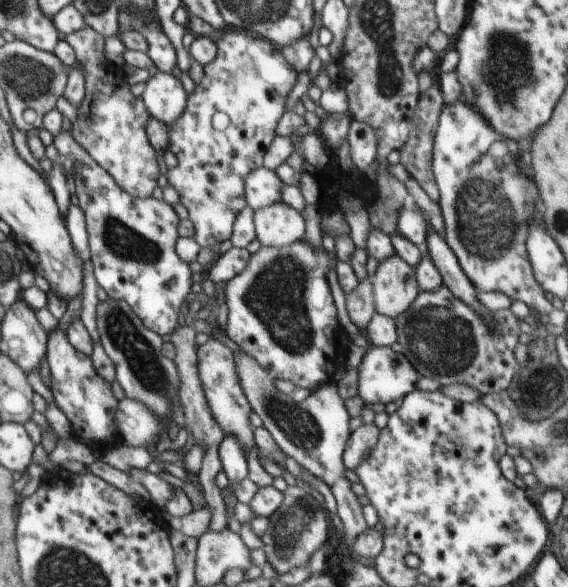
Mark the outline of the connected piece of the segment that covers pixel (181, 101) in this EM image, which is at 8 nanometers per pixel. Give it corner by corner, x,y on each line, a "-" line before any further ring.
159,71
146,82
141,98
151,117
166,125
174,124
182,116
188,95
178,78

